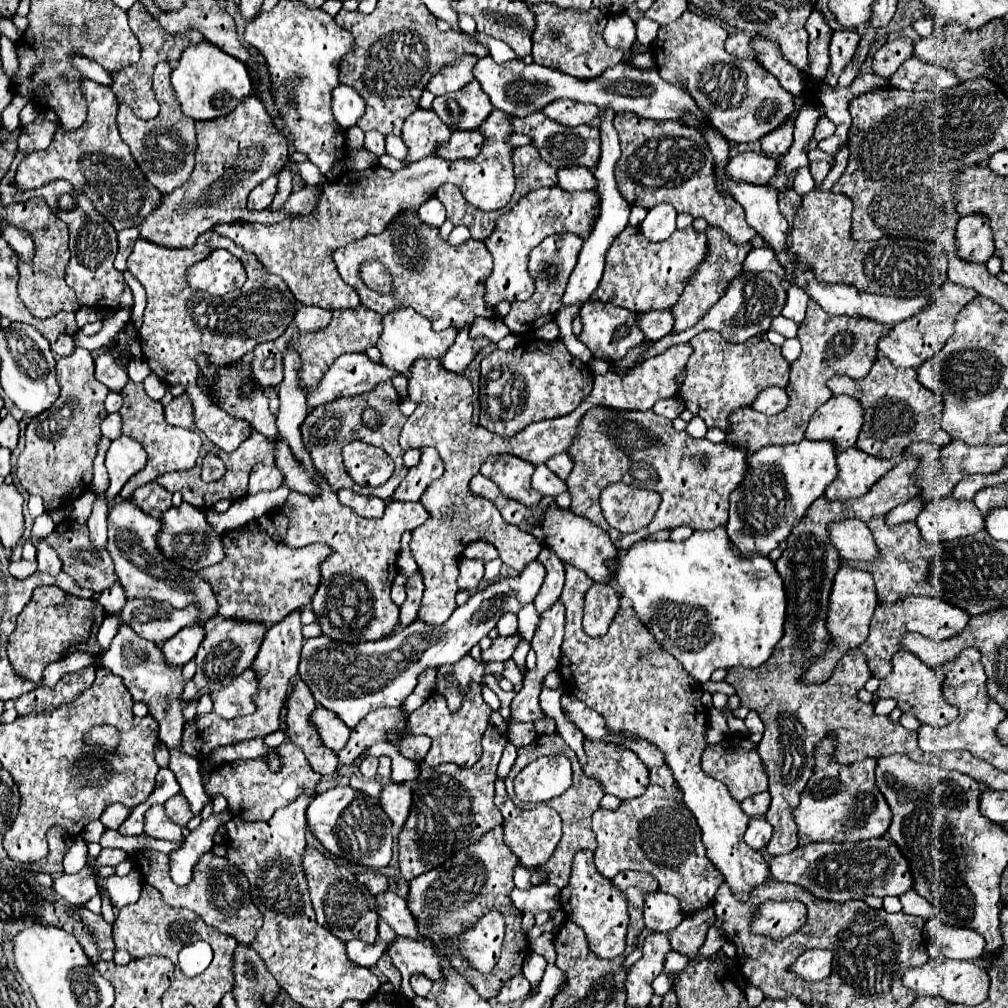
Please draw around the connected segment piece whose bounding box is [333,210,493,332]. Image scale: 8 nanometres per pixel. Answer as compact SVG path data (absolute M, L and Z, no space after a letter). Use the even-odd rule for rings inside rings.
M405 210L405 212L399 212L391 224L377 236L365 236L357 242L351 242L347 246L341 246L333 252L333 260L337 264L337 270L341 274L341 278L355 288L355 292L359 294L359 300L363 306L379 312L379 314L387 314L387 310L395 308L397 304L403 304L403 306L411 306L413 310L417 310L419 314L423 314L427 320L431 320L433 324L433 330L439 332L439 330L445 330L447 326L455 326L457 330L465 328L465 326L473 326L475 318L493 318L493 310L483 302L483 296L485 296L485 280L489 278L491 270L493 270L493 260L491 260L491 254L489 250L485 248L483 242L479 240L467 240L459 246L451 246L447 244L445 240L441 240L439 236L439 228L435 226L429 226L425 222L419 220L419 214L417 210ZM367 258L379 258L387 270L391 272L393 276L393 286L395 286L395 294L375 294L371 290L359 290L359 276L357 276L357 270L359 270L359 264Z

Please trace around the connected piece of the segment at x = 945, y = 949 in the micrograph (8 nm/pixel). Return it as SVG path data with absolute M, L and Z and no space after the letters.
M937 918L929 920L925 930L929 938L937 942L945 958L967 962L983 958L985 942L981 934L975 934L975 930L951 930L949 926L943 926L943 922L939 922Z

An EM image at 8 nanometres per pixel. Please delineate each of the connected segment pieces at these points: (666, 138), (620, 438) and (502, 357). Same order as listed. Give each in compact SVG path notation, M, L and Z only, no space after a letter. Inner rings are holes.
M625 112L617 122L621 140L621 160L615 166L617 188L631 206L649 210L655 204L669 202L677 212L687 212L693 218L705 218L707 224L719 226L729 234L731 242L749 242L757 234L745 222L743 208L723 196L715 188L715 160L701 132L679 122L655 122Z
M595 408L579 424L579 438L575 438L567 452L575 462L575 468L567 478L569 494L573 498L571 512L607 532L619 550L627 550L641 538L665 528L685 524L693 530L711 530L719 524L727 524L727 498L739 484L739 478L743 478L743 462L747 462L745 452L677 432L671 420L657 416L653 410L617 412ZM635 470L643 470L647 478L633 478ZM611 482L623 482L661 494L659 510L647 528L633 534L621 534L607 526L599 510L599 494Z
M559 338L551 342L533 340L519 344L511 352L493 350L481 362L479 424L499 436L513 436L533 422L559 418L573 412L591 392L591 386L593 374L589 366L571 356Z

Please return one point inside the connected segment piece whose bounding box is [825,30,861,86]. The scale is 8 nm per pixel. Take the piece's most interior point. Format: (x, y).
(844, 43)

